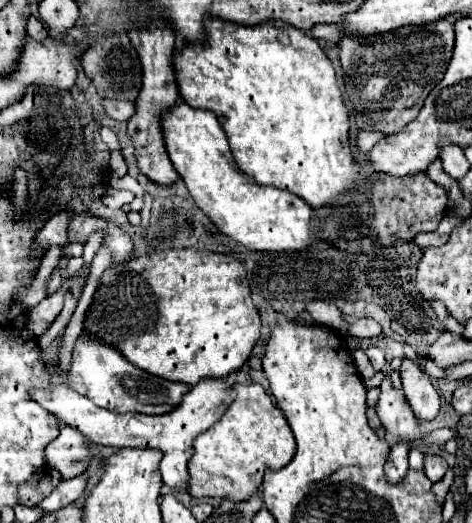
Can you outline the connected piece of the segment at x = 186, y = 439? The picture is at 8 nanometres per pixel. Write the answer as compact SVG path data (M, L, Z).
M231 373L223 379L201 379L191 391L183 397L181 405L167 413L167 415L141 415L141 413L115 413L97 407L91 403L87 397L79 395L67 385L51 385L47 389L33 389L33 397L41 407L51 411L59 421L65 425L81 431L85 437L89 437L97 445L109 445L115 449L133 449L133 447L143 447L143 449L159 449L163 453L163 463L161 463L161 479L169 487L187 487L187 461L193 455L193 439L213 427L223 413L227 411L229 403L235 399L235 387L237 383L237 373Z

